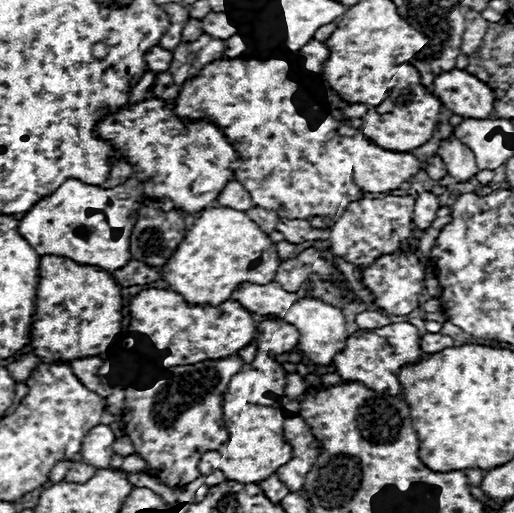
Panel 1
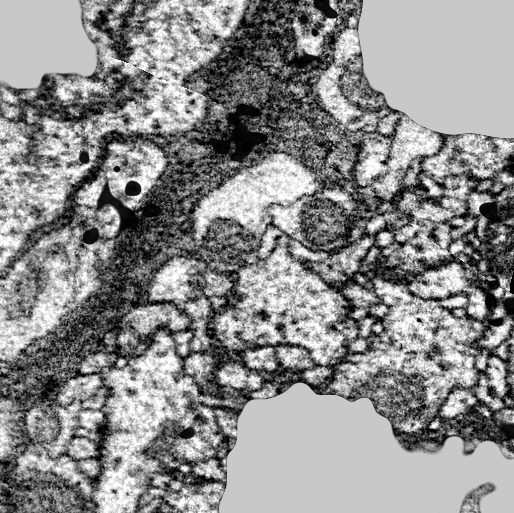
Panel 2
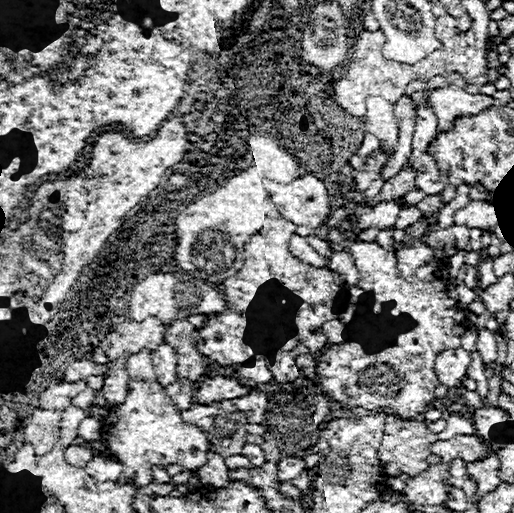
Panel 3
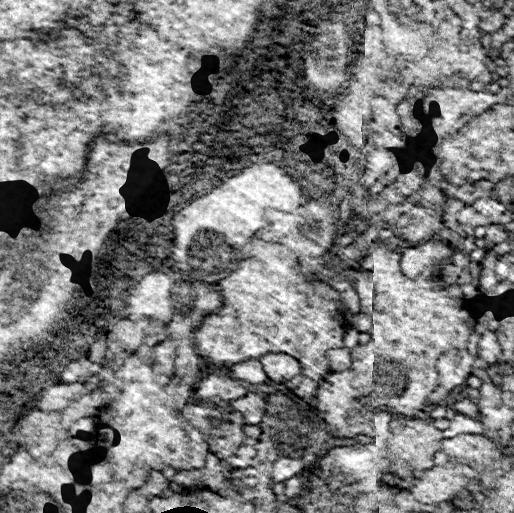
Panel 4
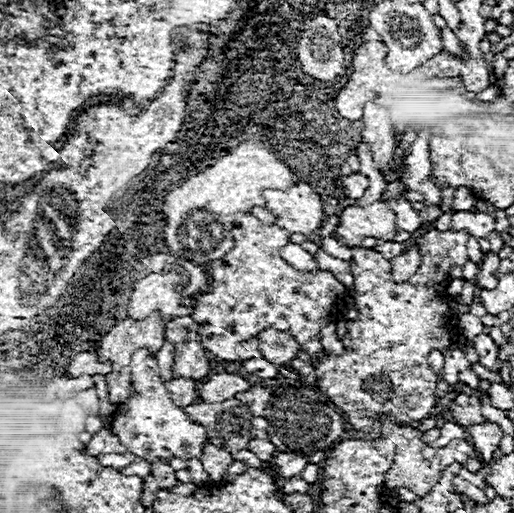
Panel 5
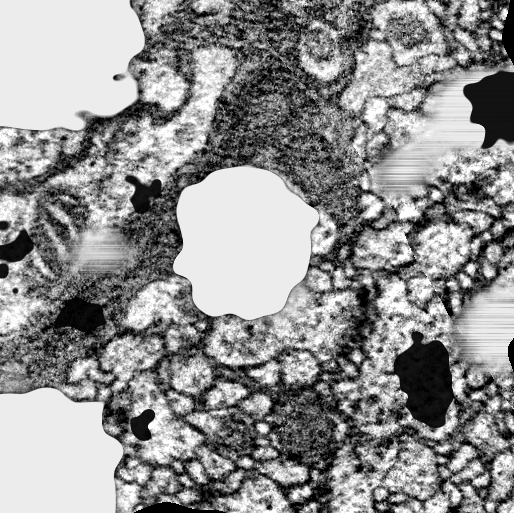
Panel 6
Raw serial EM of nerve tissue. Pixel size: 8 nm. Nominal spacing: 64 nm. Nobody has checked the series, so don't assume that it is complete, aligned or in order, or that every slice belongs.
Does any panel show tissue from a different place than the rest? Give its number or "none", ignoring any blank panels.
1

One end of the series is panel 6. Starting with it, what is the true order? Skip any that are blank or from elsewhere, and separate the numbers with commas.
6, 5, 3, 4, 2

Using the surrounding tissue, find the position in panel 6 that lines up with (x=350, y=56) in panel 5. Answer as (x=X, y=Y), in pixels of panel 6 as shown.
(x=348, y=50)

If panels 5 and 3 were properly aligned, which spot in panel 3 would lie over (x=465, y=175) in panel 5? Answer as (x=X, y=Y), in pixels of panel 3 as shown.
(x=470, y=168)

